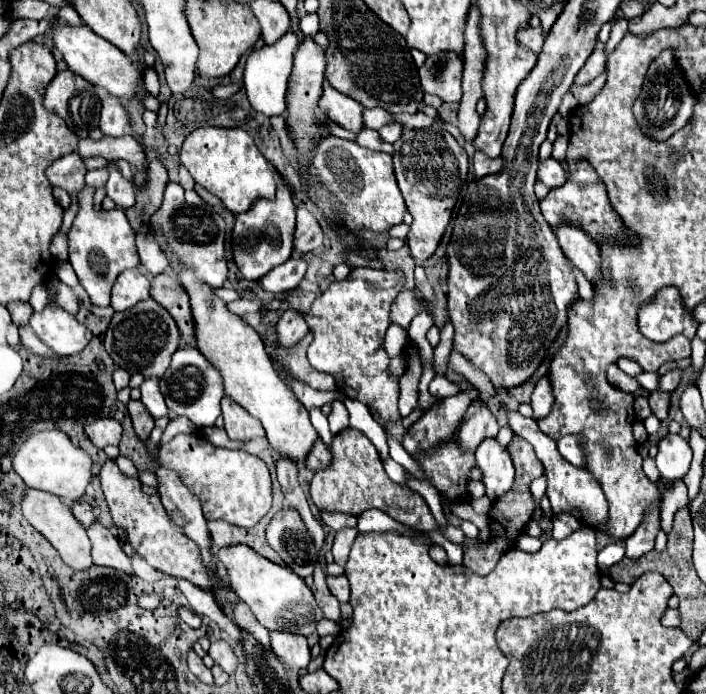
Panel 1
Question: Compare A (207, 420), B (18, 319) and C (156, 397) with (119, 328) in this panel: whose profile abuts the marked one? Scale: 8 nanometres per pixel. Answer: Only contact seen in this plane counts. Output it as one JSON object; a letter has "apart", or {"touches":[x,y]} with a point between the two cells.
{"A":{"touches":[170,360]},"B":"apart","C":{"touches":[152,377]}}

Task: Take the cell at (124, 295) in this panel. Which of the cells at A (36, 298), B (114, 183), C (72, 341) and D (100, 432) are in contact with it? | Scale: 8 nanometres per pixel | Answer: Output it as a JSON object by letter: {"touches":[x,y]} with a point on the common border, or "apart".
{"A":"apart","B":"apart","C":"apart","D":"apart"}

